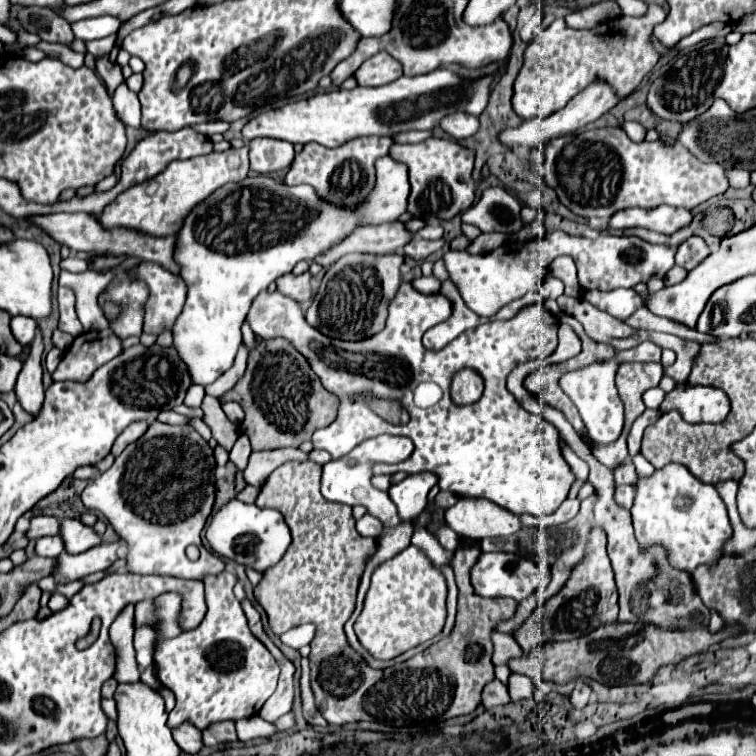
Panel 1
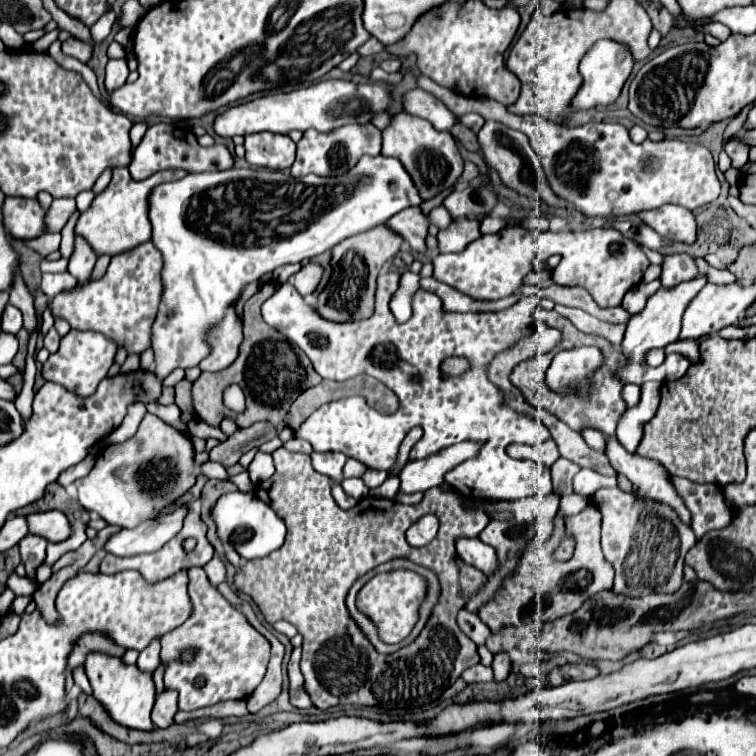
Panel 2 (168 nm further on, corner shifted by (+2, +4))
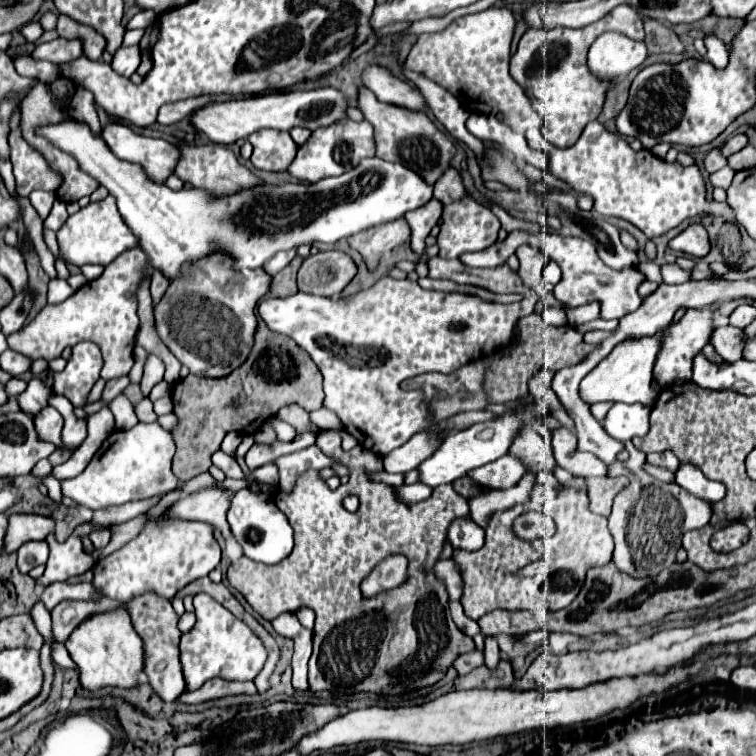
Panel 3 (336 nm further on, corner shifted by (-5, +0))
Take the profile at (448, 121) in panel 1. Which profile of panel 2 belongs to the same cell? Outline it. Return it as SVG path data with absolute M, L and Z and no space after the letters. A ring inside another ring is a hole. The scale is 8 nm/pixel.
M422 88L408 92L404 98L404 106L406 106L408 114L432 122L432 126L436 130L450 130L458 122L454 112L448 110L448 106L444 102L440 102L436 96L424 92Z

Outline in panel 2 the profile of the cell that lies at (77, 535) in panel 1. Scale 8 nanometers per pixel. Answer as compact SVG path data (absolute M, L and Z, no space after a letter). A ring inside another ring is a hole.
M48 510L28 516L30 534L40 534L48 542L64 542L72 536L72 526L60 510Z

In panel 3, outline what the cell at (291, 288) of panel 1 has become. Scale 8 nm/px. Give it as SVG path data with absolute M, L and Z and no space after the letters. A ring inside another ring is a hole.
M325 250L305 258L297 274L297 286L301 292L333 298L343 292L355 274L357 266L345 252Z

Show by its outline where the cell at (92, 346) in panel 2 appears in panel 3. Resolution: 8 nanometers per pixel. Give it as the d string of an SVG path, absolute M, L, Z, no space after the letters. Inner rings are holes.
M79 342L65 370L53 374L55 394L67 396L73 406L83 406L89 390L99 380L101 366L103 358L99 346L95 342Z

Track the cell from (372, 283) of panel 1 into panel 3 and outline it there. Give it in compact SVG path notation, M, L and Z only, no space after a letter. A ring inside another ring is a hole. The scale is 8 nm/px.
M397 218L395 222L385 222L383 226L373 226L371 230L363 230L349 238L351 248L363 254L369 268L377 266L381 254L391 252L409 240L409 226L405 218Z

